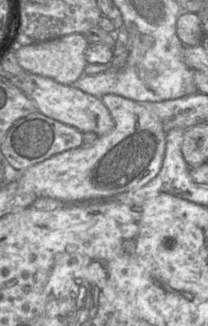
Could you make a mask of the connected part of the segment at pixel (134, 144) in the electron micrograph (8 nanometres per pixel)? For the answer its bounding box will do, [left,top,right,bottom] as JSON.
[18,94,166,203]

